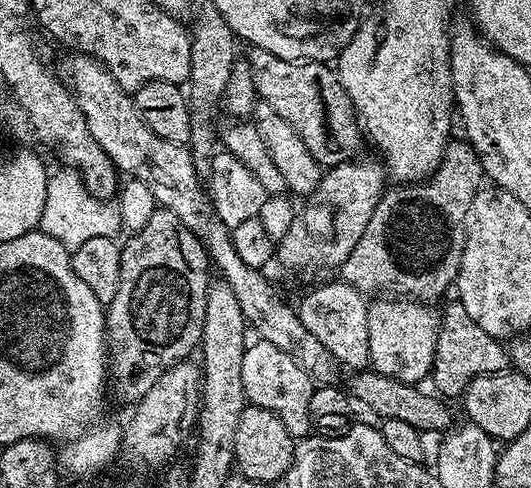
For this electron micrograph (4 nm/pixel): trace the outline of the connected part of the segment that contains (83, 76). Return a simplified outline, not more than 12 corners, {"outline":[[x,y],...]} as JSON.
{"outline":[[93,57],[65,61],[95,143],[201,240],[256,336],[316,382],[339,367],[235,252],[190,150]]}

